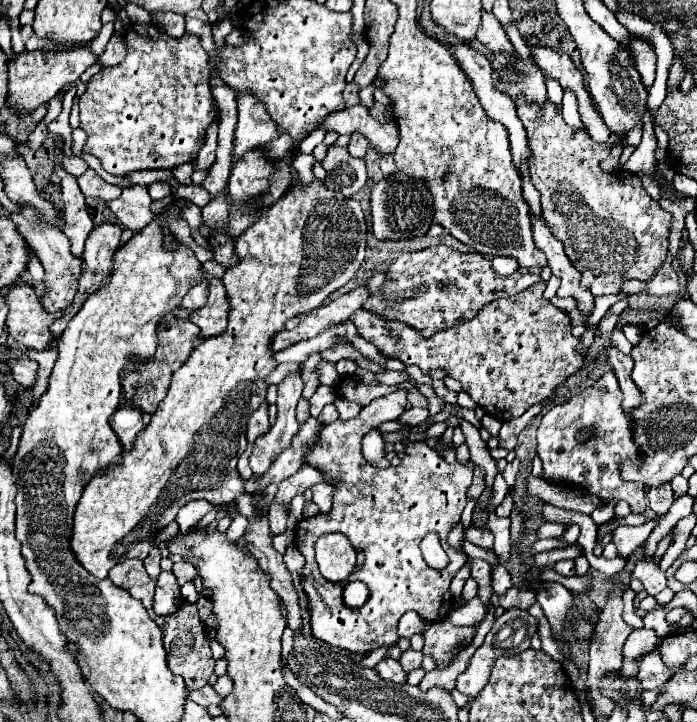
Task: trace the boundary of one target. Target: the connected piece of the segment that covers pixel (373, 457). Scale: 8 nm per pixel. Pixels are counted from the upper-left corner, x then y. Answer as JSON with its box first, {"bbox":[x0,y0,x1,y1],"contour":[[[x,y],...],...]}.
{"bbox":[362,427,384,461],"contour":[[[376,427],[372,428],[362,439],[362,451],[366,461],[379,461],[384,458],[384,440]]]}

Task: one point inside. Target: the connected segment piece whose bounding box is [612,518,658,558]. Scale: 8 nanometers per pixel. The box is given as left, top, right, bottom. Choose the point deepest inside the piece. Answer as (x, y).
(627, 538)

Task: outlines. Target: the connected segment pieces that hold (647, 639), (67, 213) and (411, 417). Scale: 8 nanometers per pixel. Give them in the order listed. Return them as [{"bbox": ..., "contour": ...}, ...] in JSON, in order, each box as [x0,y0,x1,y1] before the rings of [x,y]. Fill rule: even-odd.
[{"bbox":[622,628,656,678],"contour":[[[648,628],[634,630],[623,647],[622,674],[624,678],[635,677],[638,673],[637,660],[646,652],[656,648],[656,634]]]},{"bbox":[56,150,94,256],"contour":[[[56,150],[56,174],[62,178],[62,200],[64,200],[64,220],[66,220],[66,224],[62,226],[62,232],[68,236],[70,250],[74,252],[74,256],[82,256],[86,236],[92,232],[94,224],[88,216],[84,194],[80,192],[76,178],[66,174],[60,168],[60,164],[58,164],[60,160],[62,160],[62,156]]]},{"bbox":[400,408,428,426],"contour":[[[410,408],[410,410],[406,410],[406,412],[402,414],[400,422],[412,424],[412,426],[420,426],[420,424],[426,422],[426,418],[428,418],[428,410],[426,410],[426,408]]]}]

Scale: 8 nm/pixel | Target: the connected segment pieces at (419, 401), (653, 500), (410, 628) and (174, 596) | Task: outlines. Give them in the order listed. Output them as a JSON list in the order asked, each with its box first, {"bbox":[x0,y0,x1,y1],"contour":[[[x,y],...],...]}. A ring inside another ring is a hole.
[{"bbox":[400,382,428,406],"contour":[[[404,382],[404,384],[400,384],[400,386],[406,388],[406,392],[408,392],[408,404],[410,404],[410,406],[428,406],[426,398],[424,398],[414,386],[410,386],[408,382]]]},{"bbox":[648,484,674,516],"contour":[[[670,484],[648,490],[648,506],[654,510],[656,516],[664,516],[670,510],[672,502],[674,502],[674,492]]]},{"bbox":[399,612,431,638],"contour":[[[407,612],[399,621],[399,636],[404,638],[411,638],[414,634],[418,634],[418,632],[428,629],[430,624],[431,623],[426,622],[426,620],[423,618],[420,618],[416,612]],[[420,623],[421,626],[418,630]]]},{"bbox":[154,576,182,616],"contour":[[[160,576],[154,594],[154,612],[158,616],[170,616],[182,606],[182,594],[174,576]]]}]

